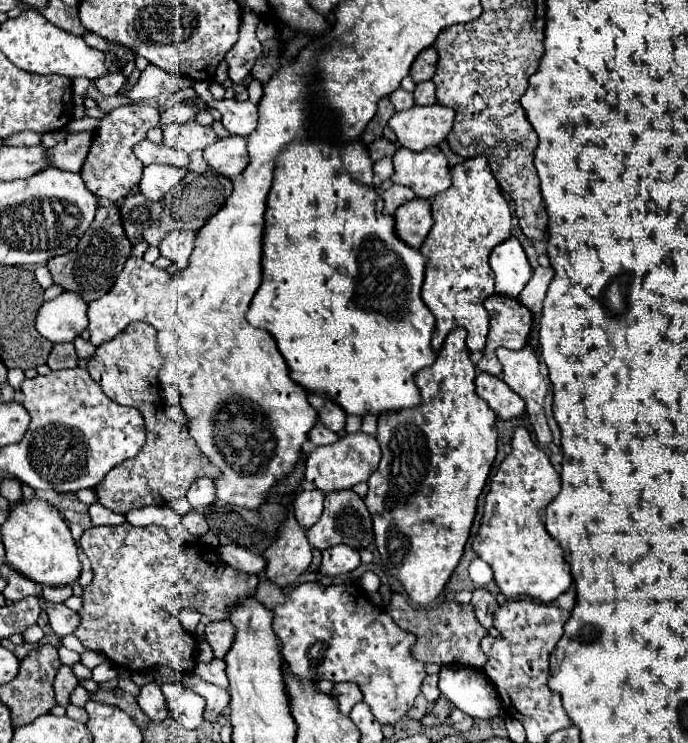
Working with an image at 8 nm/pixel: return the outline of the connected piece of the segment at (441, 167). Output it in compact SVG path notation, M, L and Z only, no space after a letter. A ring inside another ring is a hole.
M429 147L421 153L409 149L397 149L393 155L395 173L391 181L411 187L417 197L433 199L451 185L451 175L445 155L437 147Z

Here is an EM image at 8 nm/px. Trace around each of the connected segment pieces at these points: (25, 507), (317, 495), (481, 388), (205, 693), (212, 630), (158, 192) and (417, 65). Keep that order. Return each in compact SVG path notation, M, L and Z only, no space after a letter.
M33 497L29 501L17 503L1 527L1 541L7 551L7 563L17 573L39 585L73 585L81 575L81 561L69 527L61 513L43 499Z
M317 489L303 491L295 497L293 515L295 515L297 523L301 525L301 529L309 529L313 523L319 521L321 513L323 513L323 501L325 501L325 495Z
M479 373L475 385L477 385L477 395L489 403L489 407L499 419L515 419L525 413L523 399L517 393L513 393L501 377Z
M185 673L183 679L181 679L181 683L187 685L189 689L193 689L195 693L199 693L201 697L205 697L205 701L207 701L205 721L215 721L221 715L221 711L229 705L229 693L225 689L203 681L195 673Z
M223 619L223 621L211 621L205 627L205 639L211 645L215 657L223 659L227 655L227 651L231 649L231 645L233 645L235 629L233 629L233 625L227 619Z
M147 165L139 183L139 193L149 201L161 201L185 175L185 169L169 165Z
M429 47L429 49L425 49L425 51L415 59L415 63L411 65L411 79L413 79L415 83L433 79L433 75L435 75L435 65L437 65L437 51L435 51L433 47Z

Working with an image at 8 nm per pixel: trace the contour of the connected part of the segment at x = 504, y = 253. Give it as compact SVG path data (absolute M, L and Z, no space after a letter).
M509 237L497 245L489 257L489 265L495 273L495 291L499 295L517 299L531 277L531 265L519 239Z

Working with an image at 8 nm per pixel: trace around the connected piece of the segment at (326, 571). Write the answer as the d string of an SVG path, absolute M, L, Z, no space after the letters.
M335 545L323 551L323 561L321 561L321 573L329 577L345 575L351 573L359 567L359 553L347 545Z

